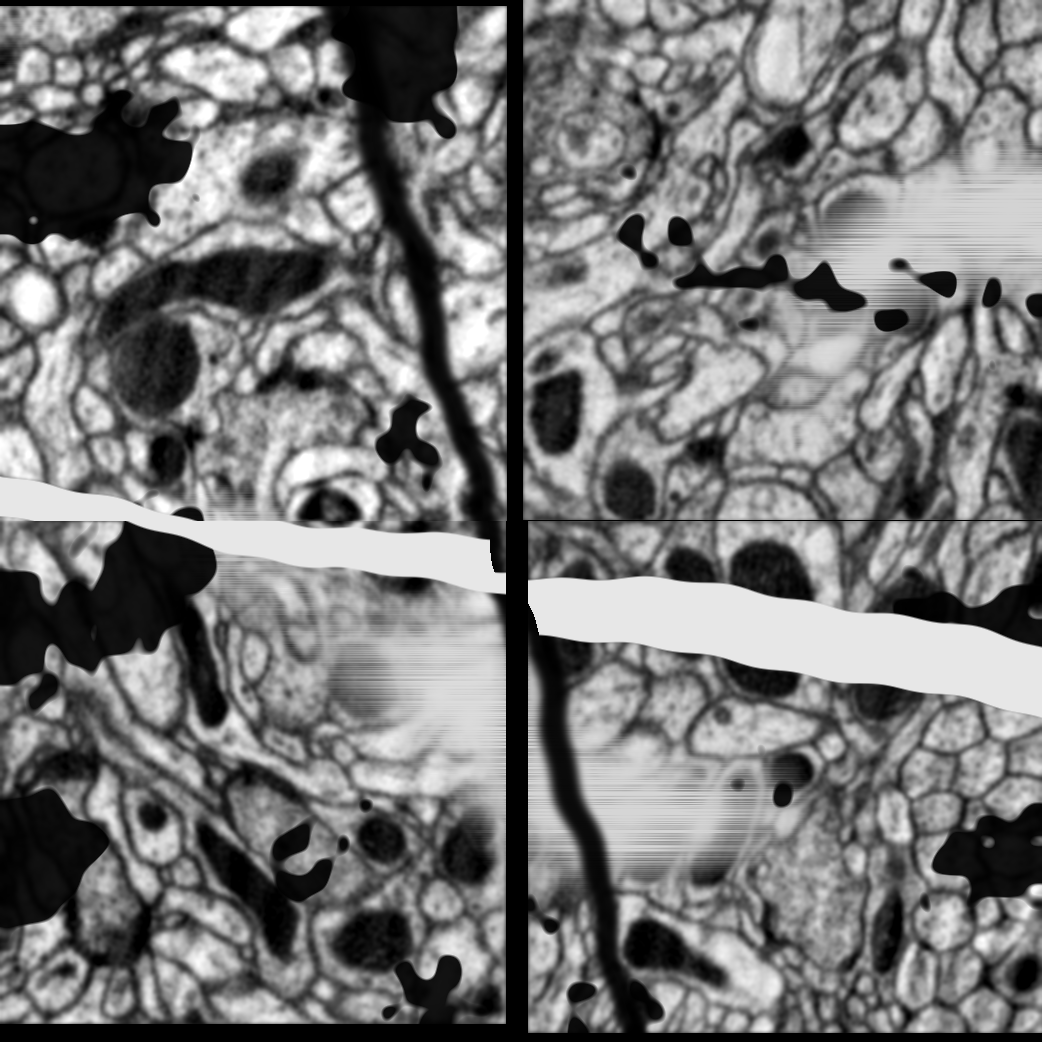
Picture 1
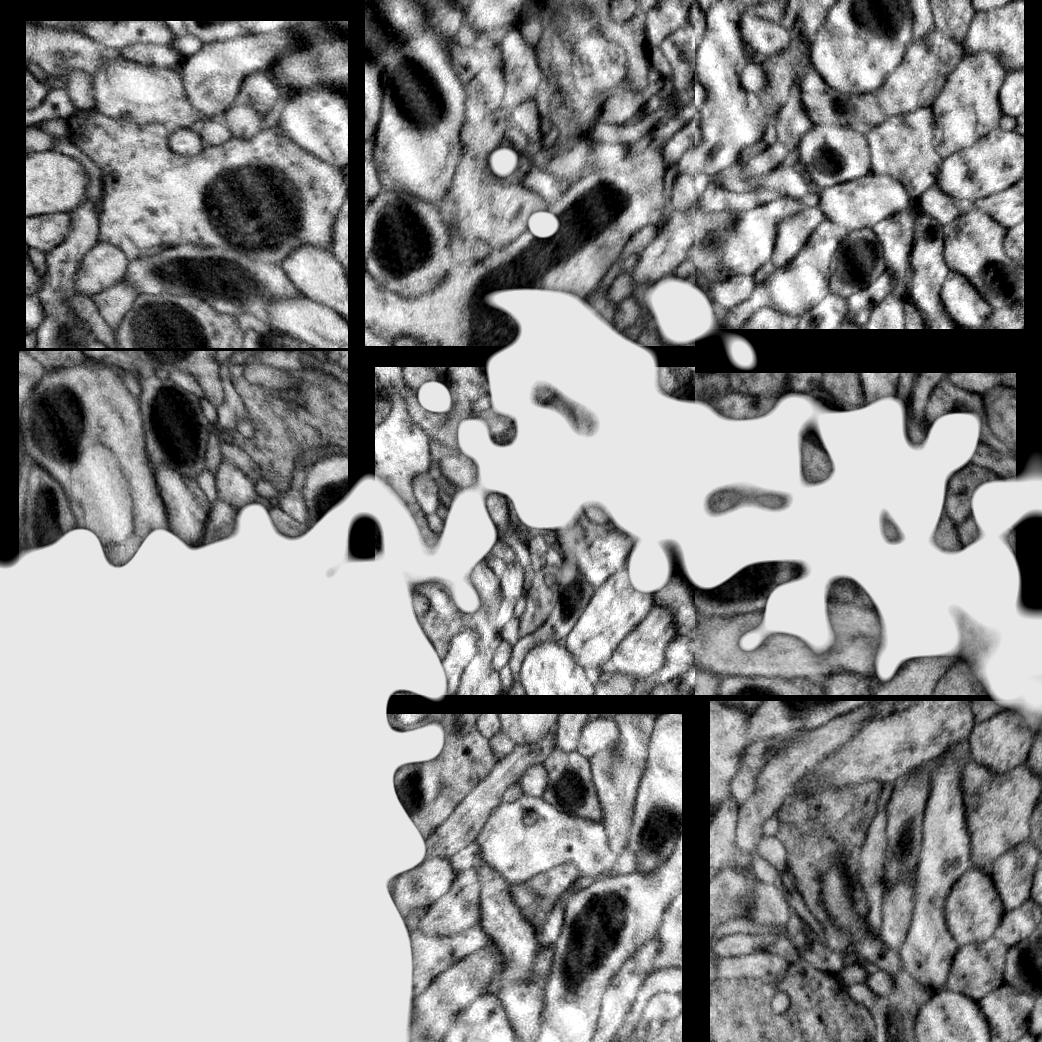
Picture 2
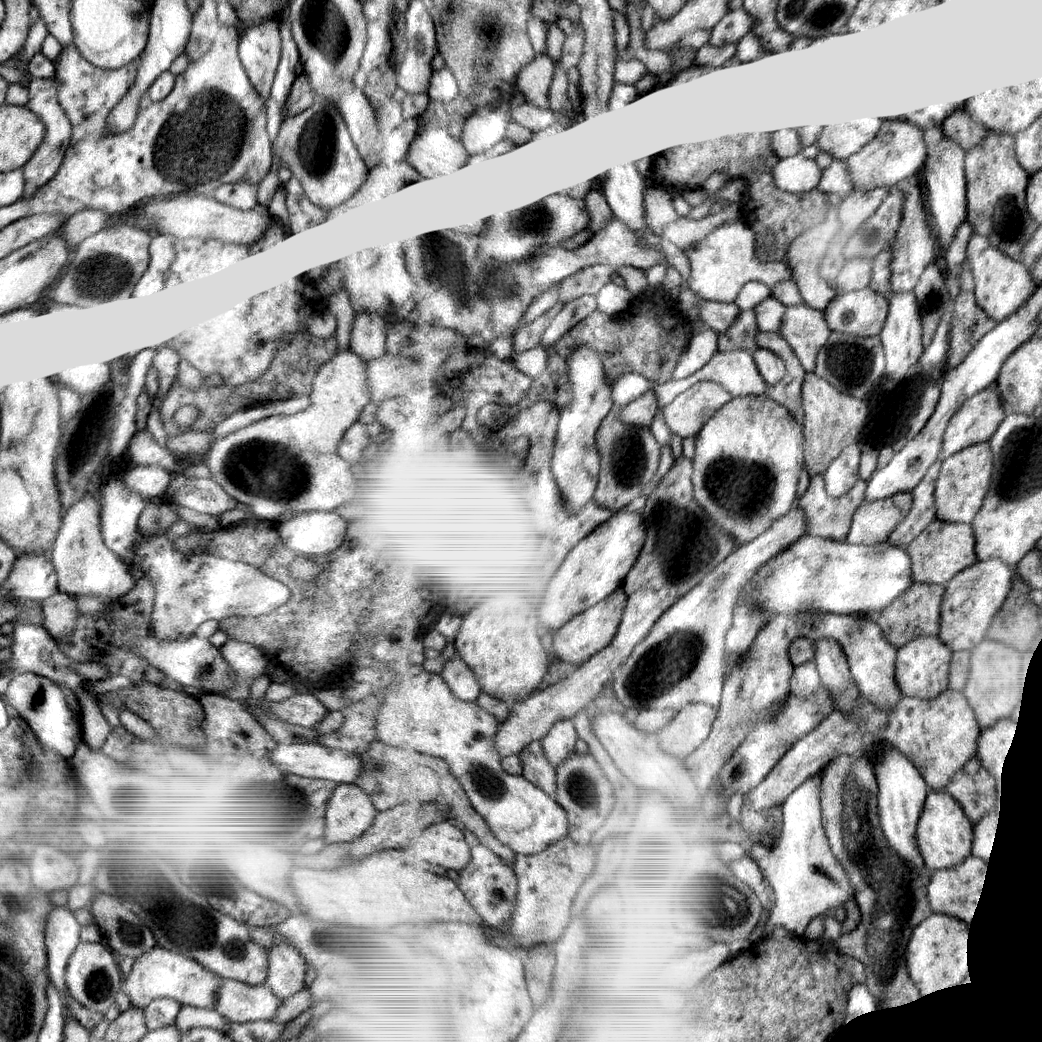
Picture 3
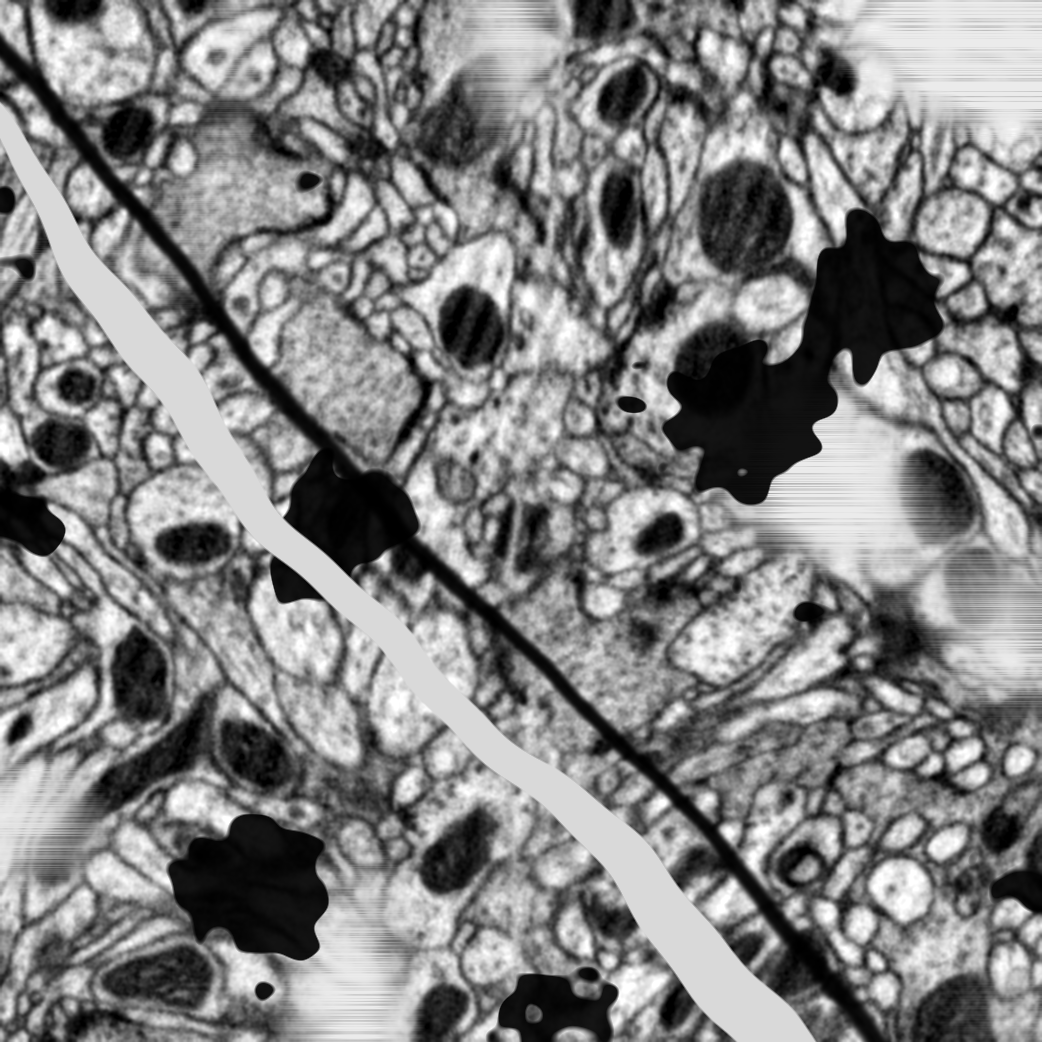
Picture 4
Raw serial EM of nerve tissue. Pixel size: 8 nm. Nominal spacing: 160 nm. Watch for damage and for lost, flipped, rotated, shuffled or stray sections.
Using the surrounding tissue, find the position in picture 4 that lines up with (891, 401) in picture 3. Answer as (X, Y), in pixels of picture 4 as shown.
(21, 480)

